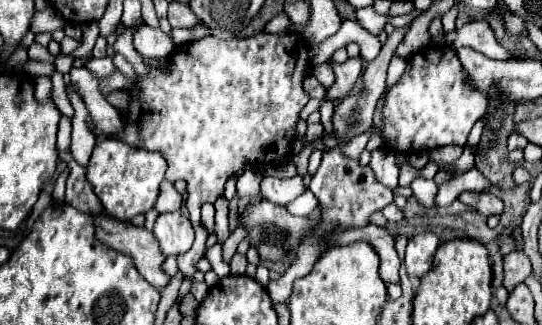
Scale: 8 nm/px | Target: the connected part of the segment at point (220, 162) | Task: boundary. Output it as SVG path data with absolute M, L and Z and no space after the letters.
M255 34L245 36L237 40L229 38L203 38L197 42L191 42L189 46L183 46L179 52L171 58L171 70L151 70L149 76L139 76L133 84L127 82L127 78L115 70L111 76L101 78L101 92L109 92L115 88L123 88L131 104L125 110L125 114L131 114L135 106L141 108L141 118L137 122L137 130L131 132L131 124L127 122L123 132L117 134L119 140L137 146L147 148L163 154L167 160L167 174L165 178L175 182L183 178L187 182L187 208L189 218L195 226L195 242L189 252L181 254L177 258L179 270L185 280L191 280L191 294L201 302L209 290L209 286L201 280L195 280L197 274L197 262L205 254L205 228L199 222L199 212L203 202L215 202L223 194L225 182L235 176L239 178L243 170L251 164L273 164L283 162L291 154L291 142L295 140L295 124L299 122L301 108L309 102L309 94L303 90L303 80L309 70L309 50L303 42L303 56L301 56L301 42L295 34Z

